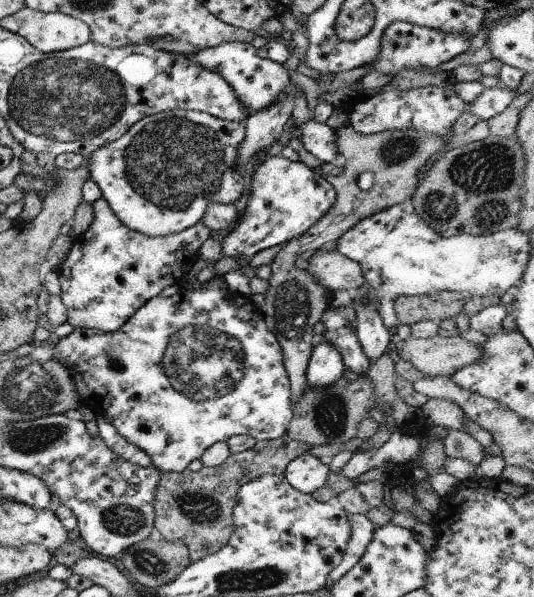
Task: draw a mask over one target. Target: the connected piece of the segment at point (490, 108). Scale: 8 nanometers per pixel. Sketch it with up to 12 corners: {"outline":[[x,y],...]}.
{"outline":[[503,85],[484,88],[466,113],[490,119],[514,99]]}

